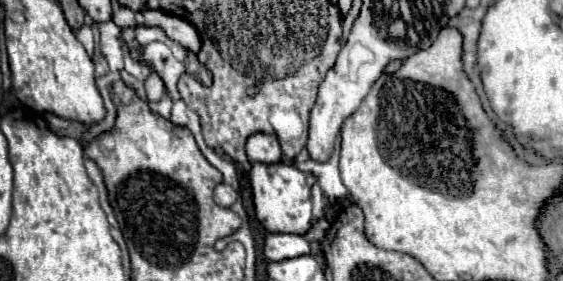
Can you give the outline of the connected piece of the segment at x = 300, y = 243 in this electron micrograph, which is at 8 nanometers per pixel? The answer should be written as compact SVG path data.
M268 233L264 245L264 257L268 261L284 261L294 259L310 253L310 245L302 235L282 235L282 233Z

